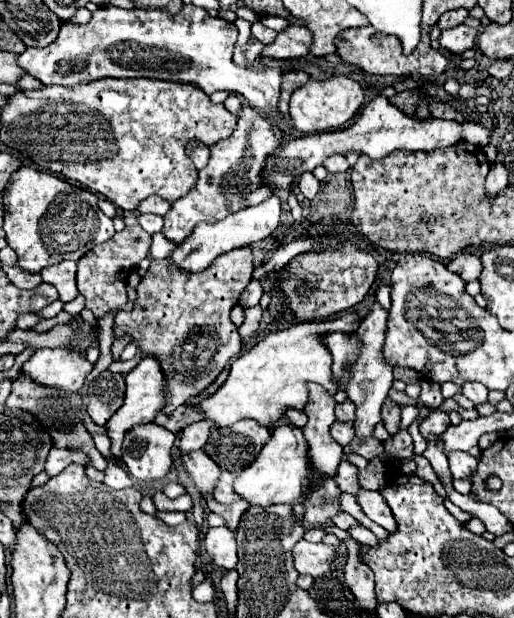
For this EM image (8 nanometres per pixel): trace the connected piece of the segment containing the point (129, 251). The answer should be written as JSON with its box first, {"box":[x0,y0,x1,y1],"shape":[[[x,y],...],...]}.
{"box":[78,224,150,318],"shape":[[[138,224],[126,226],[122,232],[116,232],[110,240],[94,246],[82,260],[78,260],[78,292],[86,298],[86,308],[94,312],[96,318],[102,318],[108,310],[118,310],[128,302],[126,296],[126,278],[128,272],[136,268],[140,260],[150,254],[150,234],[144,232]]]}

